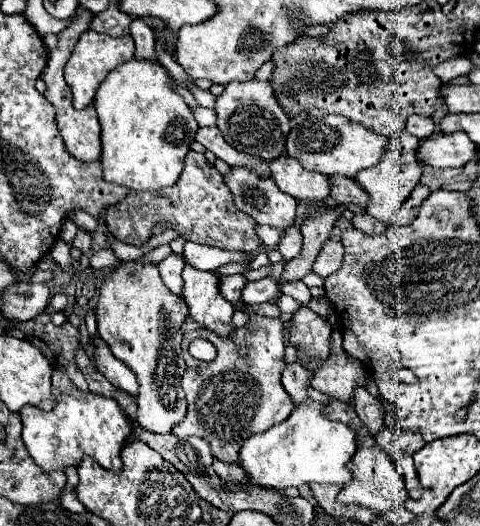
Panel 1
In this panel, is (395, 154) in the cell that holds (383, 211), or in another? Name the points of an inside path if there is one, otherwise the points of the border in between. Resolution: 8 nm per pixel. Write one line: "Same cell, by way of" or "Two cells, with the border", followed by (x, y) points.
Same cell, by way of (386, 183)

